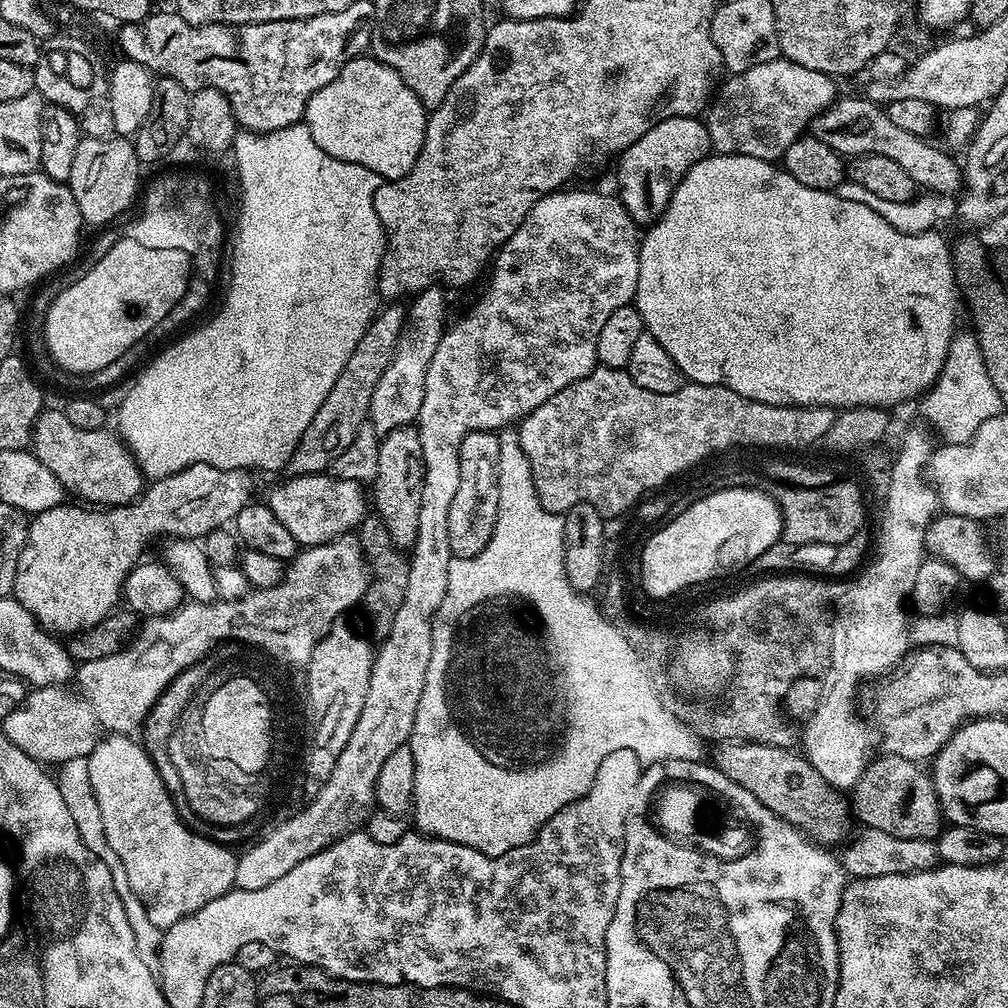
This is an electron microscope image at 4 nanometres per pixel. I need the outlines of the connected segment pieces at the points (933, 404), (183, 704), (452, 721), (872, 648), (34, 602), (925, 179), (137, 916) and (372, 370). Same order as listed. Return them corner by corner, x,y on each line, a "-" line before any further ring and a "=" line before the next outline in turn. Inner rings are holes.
960,330
953,335
940,375
923,398
928,401
928,412
940,416
940,427
935,431
950,444
966,443
986,418
1001,415
1000,395
994,390
994,382
990,382
990,374
986,374
986,362
982,362
978,342
971,331
=
203,663
194,664
192,667
187,668
182,674
178,674
178,678
174,678
170,682
170,686
166,689
158,699
154,702
154,706
146,714
144,723
142,725
142,743
145,750
152,748
151,754
148,755
150,759
153,756
156,758
153,760
154,766
160,764
158,774
164,772
162,782
166,786
166,790
172,788
169,792
170,798
174,802
177,814
180,815
180,819
184,821
184,825
191,828
193,832
198,833
200,836
204,836
208,840
214,841
215,844
223,844
225,846
237,846
236,844
243,845
245,842
251,841
256,836
254,830
261,825
259,819
248,819
246,821
238,822
237,824
230,825
218,825
212,824
210,821
203,820
202,817
198,817
192,812
189,802
186,800
186,793
182,788
182,779
176,780
178,771
172,772
174,767
173,759
170,758
170,750
164,752
164,736
171,736
168,732
168,724
178,724
181,719
182,713
186,708
193,703
192,695
196,692
196,687
204,680
204,667
-
243,840
248,840
244,841
=
516,430
499,433
498,462
498,512
494,522
494,534
490,542
476,556
458,556
450,562
446,578
446,598
432,619
432,645
430,646
430,666
426,666
426,682
422,686
422,698
418,698
418,714
414,714
414,726
410,737
410,747
416,759
414,770
414,813
415,827
421,833
438,840
458,842
483,848
501,856
518,846
528,844
540,833
550,818
558,814
567,804
573,804
592,789
598,766
606,762
606,754
614,750
634,750
645,765
652,766
655,760
698,760
703,761
705,741
695,735
688,725
668,711
654,694
650,685
640,672
632,649
624,644
600,619
601,609
587,595
576,592
567,580
566,567
563,566
563,522
561,513
551,512
542,506
536,493
532,467
520,445
520,434
=
912,428
905,434
900,449
894,452
889,493
878,516
880,533
874,536
876,557
841,596
839,593
834,608
830,683
816,711
802,724
802,755
833,790
852,790
870,761
870,724
868,720
860,720
856,713
856,691
860,683
888,676
910,651
909,596
918,568
926,559
924,532
938,515
936,489
926,479
928,459
933,451
934,443
922,429
=
191,464
182,470
178,470
174,474
170,474
166,478
151,481
151,483
145,487
144,491
140,493
139,500
130,504
123,506
108,506
103,510
97,510
92,506
80,506
84,508
75,508
71,502
65,502
48,510
37,512
31,517
28,525
28,537
24,543
22,554
18,558
18,570
16,571
16,577
14,578
12,596
22,606
26,606
26,610
30,610
30,614
38,623
40,623
41,628
46,628
53,634
61,634
60,632
73,634
87,628
92,628
96,623
106,619
107,616
114,611
117,605
121,603
126,578
130,574
130,570
141,563
143,556
140,555
143,554
144,547
146,547
151,540
156,540
159,536
168,536
164,538
179,538
182,540
196,540
197,538
203,538
210,530
231,525
233,521
235,521
236,515
238,515
253,499
252,476
253,473
251,471
242,468
215,468
209,464
=
841,95
828,108
811,120
810,134
818,138
818,142
826,142
830,150
834,150
841,158
855,158
882,154
882,158
890,158
890,162
898,162
906,174
921,189
948,196
951,192
959,193
962,188
962,168
952,156
947,156
935,148
922,136
915,136
899,126
894,126
887,117
885,109
870,99
=
79,756
78,758
68,759
64,764
59,765
56,774
56,781
59,786
59,793
62,795
62,802
66,805
66,810
70,813
70,818
74,821
82,842
96,857
101,858
107,868
110,870
110,876
114,881
114,888
118,892
119,900
123,902
126,910
126,918
130,922
130,930
134,930
134,944
138,947
140,960
147,962
153,961
158,955
161,946
163,931
154,926
146,914
142,902
138,901
133,891
130,890
130,882
127,877
126,869
123,867
118,854
110,850
109,843
106,842
105,831
102,827
102,818
98,811
97,800
94,798
93,787
90,786
89,764
87,757
=
392,302
381,307
370,322
366,334
358,338
358,346
354,346
354,354
350,354
342,374
338,374
338,382
330,386
330,394
326,394
322,406
318,406
318,414
310,418
306,434
302,434
294,454
288,459
286,468
291,475
327,473
334,458
338,458
338,454
342,454
342,450
346,450
346,446
354,442
358,430
368,420
368,407
370,398
374,398
374,386
394,358
396,343
404,325
406,312
398,305
399,303

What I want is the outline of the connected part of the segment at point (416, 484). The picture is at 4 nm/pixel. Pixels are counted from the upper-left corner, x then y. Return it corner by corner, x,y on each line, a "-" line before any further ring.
419,427
390,430
380,442
378,474
372,479
370,496
373,501
376,499
375,515
380,517
390,538
401,550
411,549
418,538
418,510
422,506
423,485
424,460

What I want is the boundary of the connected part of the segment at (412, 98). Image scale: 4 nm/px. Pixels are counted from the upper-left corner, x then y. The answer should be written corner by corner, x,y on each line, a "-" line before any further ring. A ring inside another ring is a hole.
361,54
340,69
334,82
322,86
322,90
310,97
308,105
304,108
303,123
307,124
314,142
318,142
318,146
322,146
326,154
342,162
366,166
376,171
384,180
397,180
412,169
422,150
428,117
429,113
418,94
414,94
414,90
410,90
410,86
402,82
400,75
389,64
384,64
371,55

